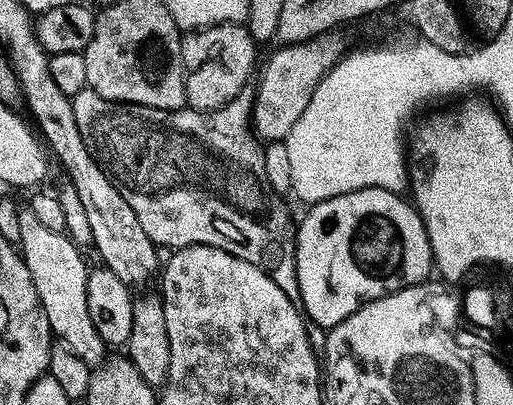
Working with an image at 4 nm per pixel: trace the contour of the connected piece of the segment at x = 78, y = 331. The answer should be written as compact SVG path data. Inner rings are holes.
M30 207L20 208L19 217L20 241L17 245L33 279L33 287L37 287L39 305L45 307L52 334L58 340L60 337L63 340L60 342L86 365L98 367L104 364L109 346L103 342L101 335L97 333L97 327L93 325L85 293L89 265L83 262L78 247L67 238L66 232L49 231L49 227L45 227L45 223L41 223L37 215L33 215Z

